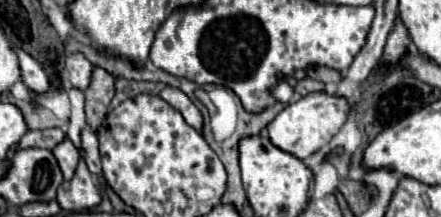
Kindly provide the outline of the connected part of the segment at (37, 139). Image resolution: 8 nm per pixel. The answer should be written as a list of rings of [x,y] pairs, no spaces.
[[[47,128],[47,130],[37,130],[37,132],[27,132],[21,142],[19,148],[45,148],[45,150],[53,150],[57,144],[61,144],[65,140],[65,132],[61,128]]]

